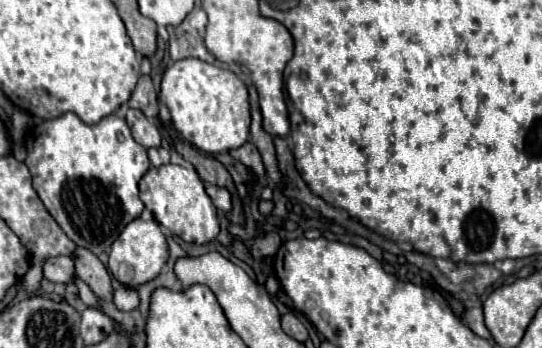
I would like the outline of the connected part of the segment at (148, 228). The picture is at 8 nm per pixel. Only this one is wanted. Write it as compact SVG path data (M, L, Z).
M135 219L131 221L121 235L115 239L115 243L111 245L111 253L109 253L109 271L111 275L127 285L137 289L139 285L155 279L161 271L161 267L165 265L169 253L167 253L167 241L165 235L161 233L161 227L157 225L157 221L143 221L143 219Z

